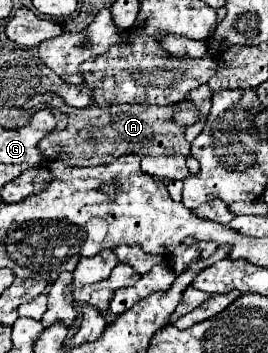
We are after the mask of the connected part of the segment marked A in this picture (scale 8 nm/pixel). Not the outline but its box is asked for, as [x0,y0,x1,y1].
[40,97,190,165]

